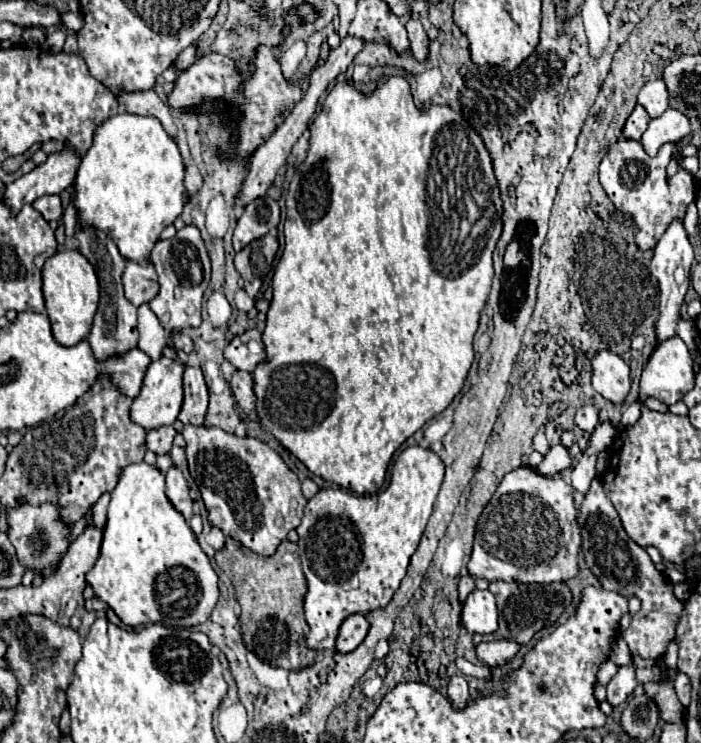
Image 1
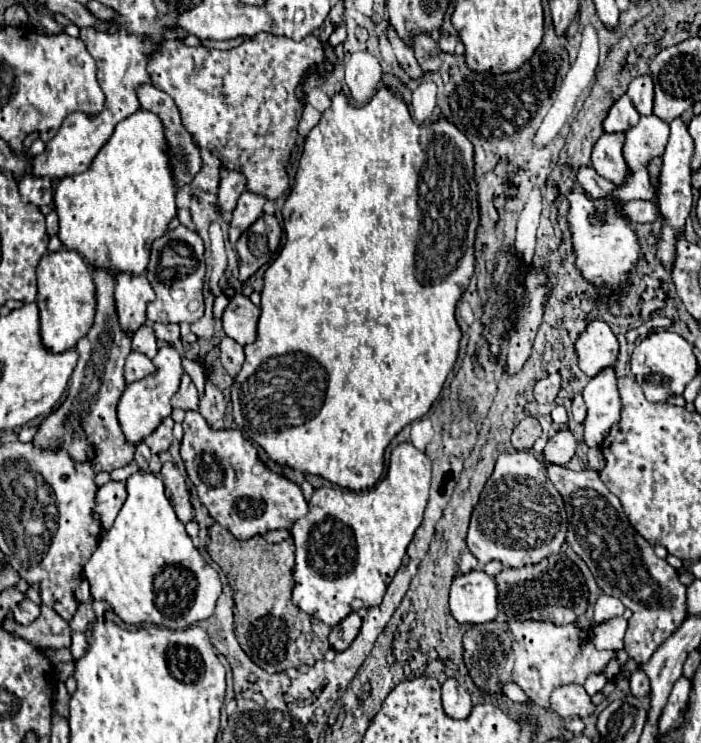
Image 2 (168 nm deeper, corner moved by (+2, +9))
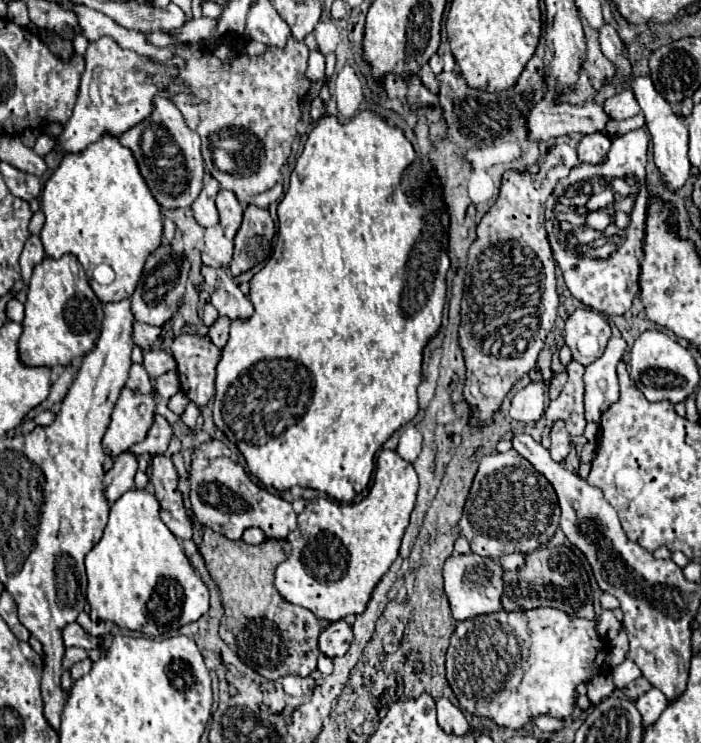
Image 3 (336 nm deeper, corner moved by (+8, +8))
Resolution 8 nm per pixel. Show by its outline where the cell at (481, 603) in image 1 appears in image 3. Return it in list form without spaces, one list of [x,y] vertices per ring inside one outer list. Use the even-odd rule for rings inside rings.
[[[474,553],[450,555],[444,563],[444,589],[450,601],[452,617],[458,621],[464,621],[476,615],[494,613],[502,609],[502,601],[500,601],[502,591],[504,591],[502,575],[504,575],[504,569],[498,563],[498,559],[490,559],[490,557],[482,557]]]

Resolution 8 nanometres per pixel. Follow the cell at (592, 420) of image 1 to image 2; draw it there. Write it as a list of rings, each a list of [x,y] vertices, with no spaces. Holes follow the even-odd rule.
[[[576,396],[572,400],[572,418],[574,418],[574,422],[582,422],[586,418],[586,406],[584,406],[582,396]]]

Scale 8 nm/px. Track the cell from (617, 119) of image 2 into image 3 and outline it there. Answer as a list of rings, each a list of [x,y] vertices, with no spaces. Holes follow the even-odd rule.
[[[544,95],[528,113],[528,119],[526,119],[526,129],[528,129],[528,139],[530,141],[542,141],[542,143],[548,143],[552,145],[556,137],[560,135],[566,135],[566,133],[582,133],[582,135],[588,135],[588,133],[598,133],[598,131],[604,131],[606,123],[608,123],[608,115],[604,113],[602,105],[594,103],[594,101],[586,101],[586,105],[570,105],[570,103],[562,103],[562,101],[554,101],[554,99],[548,99],[548,95]]]

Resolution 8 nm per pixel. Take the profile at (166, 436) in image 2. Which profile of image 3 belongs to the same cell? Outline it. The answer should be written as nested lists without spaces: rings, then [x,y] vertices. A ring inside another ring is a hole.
[[[156,415],[154,423],[152,423],[148,435],[146,435],[146,439],[140,441],[140,443],[136,443],[130,451],[136,453],[136,455],[140,455],[144,451],[150,453],[150,455],[166,453],[170,439],[172,439],[172,427],[170,427],[170,423],[162,415]]]

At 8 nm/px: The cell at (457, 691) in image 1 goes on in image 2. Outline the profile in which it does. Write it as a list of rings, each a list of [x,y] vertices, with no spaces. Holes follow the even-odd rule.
[[[448,678],[442,684],[442,706],[450,718],[466,718],[470,714],[470,694],[456,678]]]

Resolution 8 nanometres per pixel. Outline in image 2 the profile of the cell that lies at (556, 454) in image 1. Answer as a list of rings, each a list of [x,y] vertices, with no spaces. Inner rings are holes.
[[[560,430],[548,440],[542,454],[544,454],[544,460],[548,464],[566,466],[572,460],[574,452],[576,452],[576,440],[574,440],[572,432],[570,430]]]

